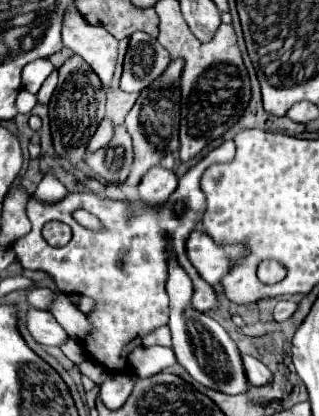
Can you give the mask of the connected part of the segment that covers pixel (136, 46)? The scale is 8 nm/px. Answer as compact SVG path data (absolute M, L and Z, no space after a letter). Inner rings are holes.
M141 31L133 33L125 55L121 89L129 93L143 91L165 71L165 67L169 67L169 63L169 53L155 37Z

